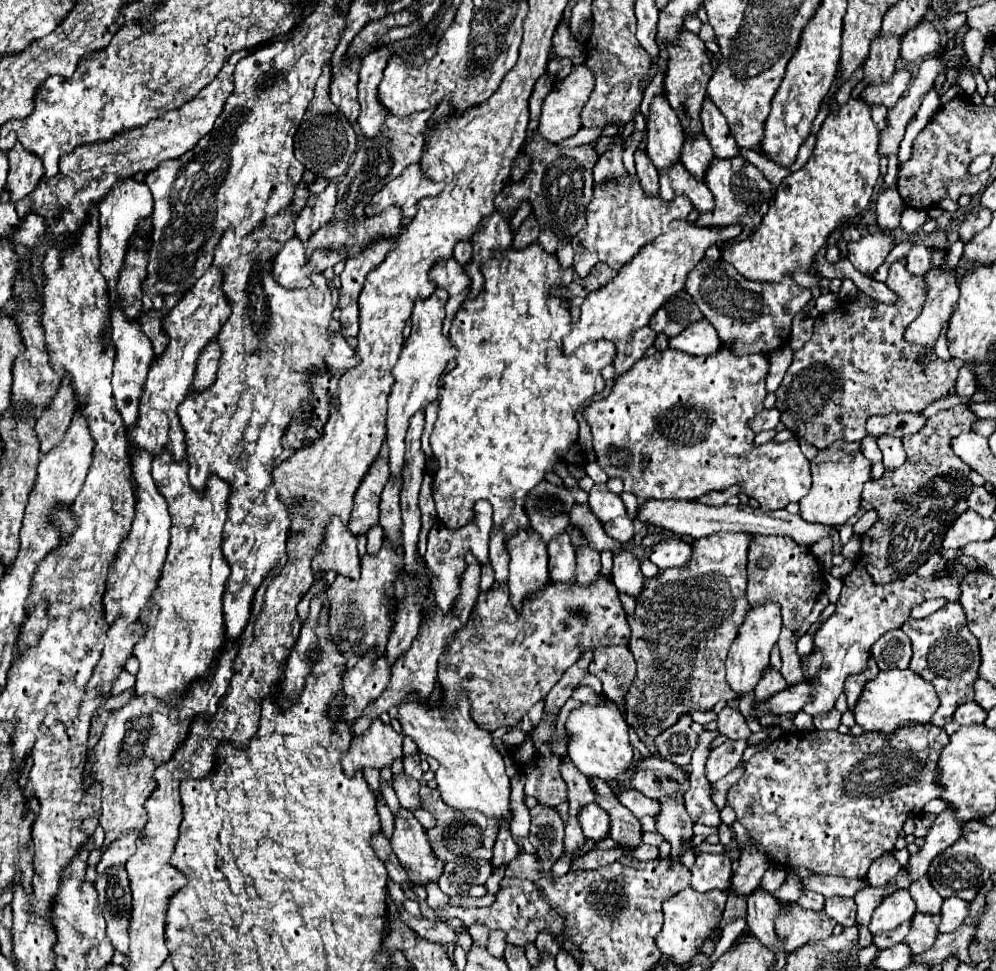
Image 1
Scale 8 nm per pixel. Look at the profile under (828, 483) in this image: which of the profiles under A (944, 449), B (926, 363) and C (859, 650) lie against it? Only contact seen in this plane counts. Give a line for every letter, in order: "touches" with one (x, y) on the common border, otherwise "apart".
A: touches (862, 487)
B: touches (848, 441)
C: apart

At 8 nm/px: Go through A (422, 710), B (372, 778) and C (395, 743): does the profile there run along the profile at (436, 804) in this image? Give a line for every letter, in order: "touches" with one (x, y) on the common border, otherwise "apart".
A: touches (465, 809)
B: apart
C: apart

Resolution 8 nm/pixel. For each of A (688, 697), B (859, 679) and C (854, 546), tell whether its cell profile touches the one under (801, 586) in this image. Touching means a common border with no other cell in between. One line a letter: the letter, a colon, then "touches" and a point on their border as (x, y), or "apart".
A: touches (747, 573)
B: apart
C: apart

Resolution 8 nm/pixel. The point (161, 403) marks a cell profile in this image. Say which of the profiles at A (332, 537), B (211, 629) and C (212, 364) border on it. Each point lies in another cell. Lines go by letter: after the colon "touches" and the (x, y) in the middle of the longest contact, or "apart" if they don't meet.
A: apart
B: touches (171, 454)
C: touches (197, 359)

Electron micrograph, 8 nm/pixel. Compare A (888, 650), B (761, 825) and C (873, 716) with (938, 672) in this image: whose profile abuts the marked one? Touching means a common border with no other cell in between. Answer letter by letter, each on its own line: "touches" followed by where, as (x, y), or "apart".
A: touches (910, 646)
B: touches (936, 725)
C: touches (934, 689)

